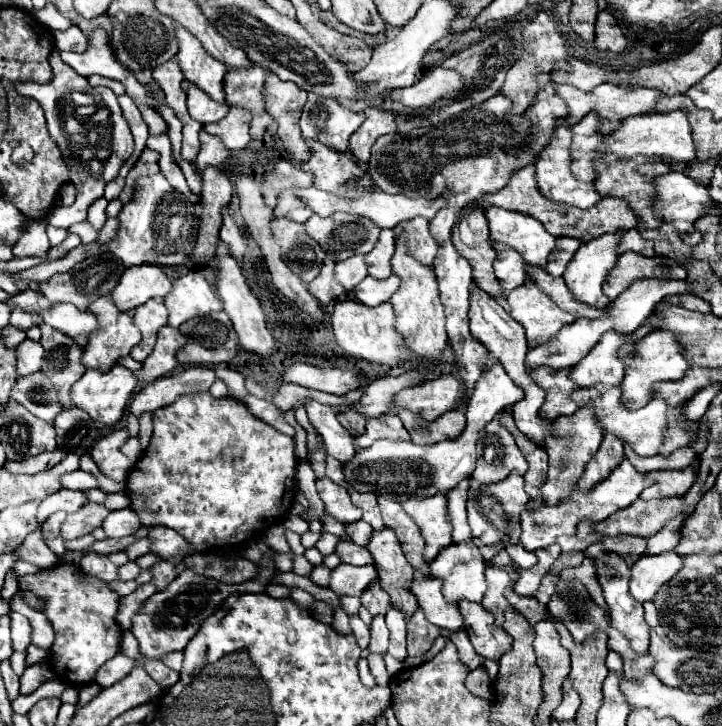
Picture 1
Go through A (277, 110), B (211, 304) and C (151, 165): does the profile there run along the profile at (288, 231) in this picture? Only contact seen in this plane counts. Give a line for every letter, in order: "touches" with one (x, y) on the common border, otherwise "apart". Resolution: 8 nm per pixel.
A: apart
B: apart
C: apart

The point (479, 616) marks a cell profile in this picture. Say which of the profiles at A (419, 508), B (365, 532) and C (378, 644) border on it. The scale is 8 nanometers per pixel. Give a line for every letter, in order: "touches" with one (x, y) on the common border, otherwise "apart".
A: apart
B: apart
C: apart

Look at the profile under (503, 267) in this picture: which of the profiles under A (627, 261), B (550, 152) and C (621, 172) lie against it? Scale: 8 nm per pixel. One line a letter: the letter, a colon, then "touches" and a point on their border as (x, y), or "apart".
A: apart
B: apart
C: apart

